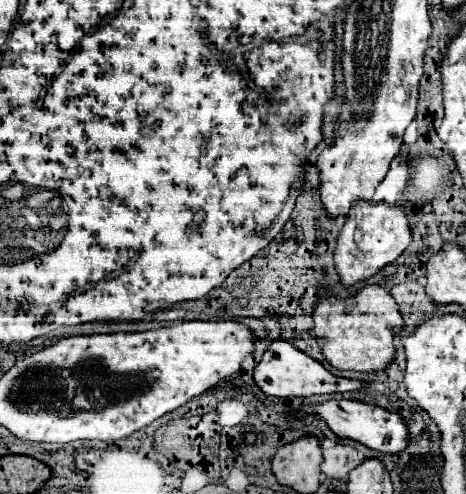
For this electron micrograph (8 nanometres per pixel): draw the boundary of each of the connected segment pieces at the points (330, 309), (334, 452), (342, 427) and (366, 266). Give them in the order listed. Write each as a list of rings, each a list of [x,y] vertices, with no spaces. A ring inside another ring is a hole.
[[[379,284],[363,286],[355,298],[339,300],[325,286],[317,288],[317,304],[313,310],[313,334],[331,366],[341,370],[383,370],[395,358],[393,336],[401,330],[403,318],[393,296]]]
[[[333,444],[331,448],[325,448],[323,450],[321,470],[329,478],[343,478],[359,462],[361,460],[357,456],[357,450],[351,444]]]
[[[327,400],[317,406],[303,406],[299,410],[293,410],[293,414],[295,416],[319,414],[339,438],[357,440],[357,442],[361,442],[373,450],[379,450],[379,452],[397,454],[409,446],[409,428],[407,428],[405,418],[399,412],[391,412],[381,406],[371,406],[371,404],[365,404],[359,400]]]
[[[355,202],[345,218],[345,226],[337,238],[335,248],[335,268],[341,276],[341,282],[345,286],[351,286],[357,280],[373,276],[385,264],[395,262],[411,244],[411,240],[413,232],[405,206],[387,202]]]

